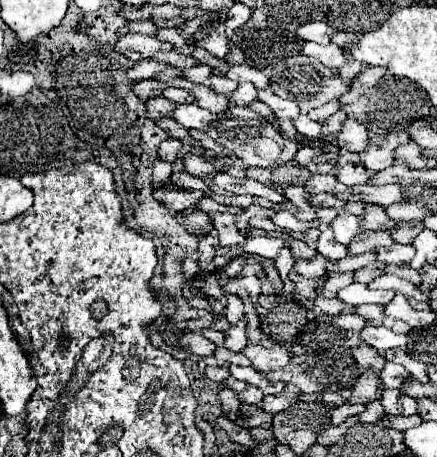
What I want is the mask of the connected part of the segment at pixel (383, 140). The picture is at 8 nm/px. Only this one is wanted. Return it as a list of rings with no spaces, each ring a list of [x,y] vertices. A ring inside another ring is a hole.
[[[387,132],[381,136],[373,136],[369,148],[361,154],[361,162],[365,164],[365,168],[369,172],[379,172],[385,170],[387,166],[393,166],[401,160],[395,158],[395,148],[399,148],[401,144],[409,142],[409,132]]]

